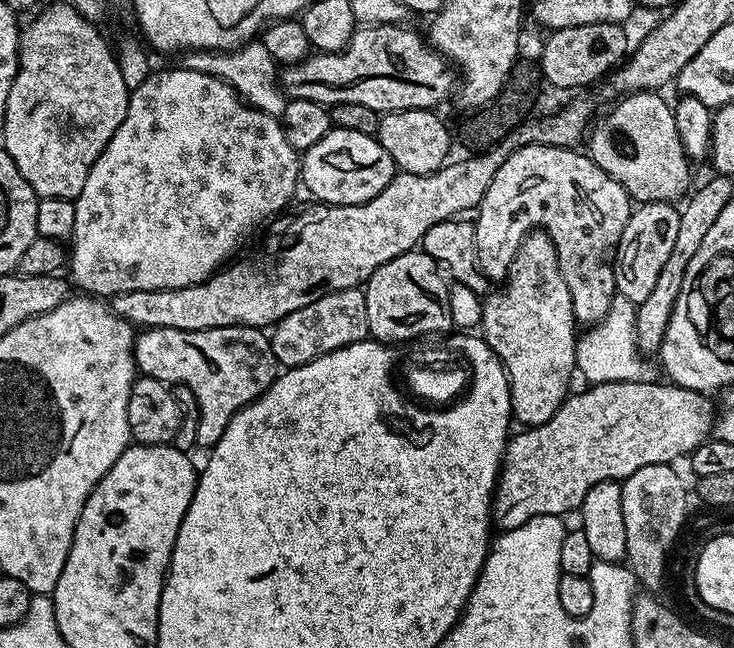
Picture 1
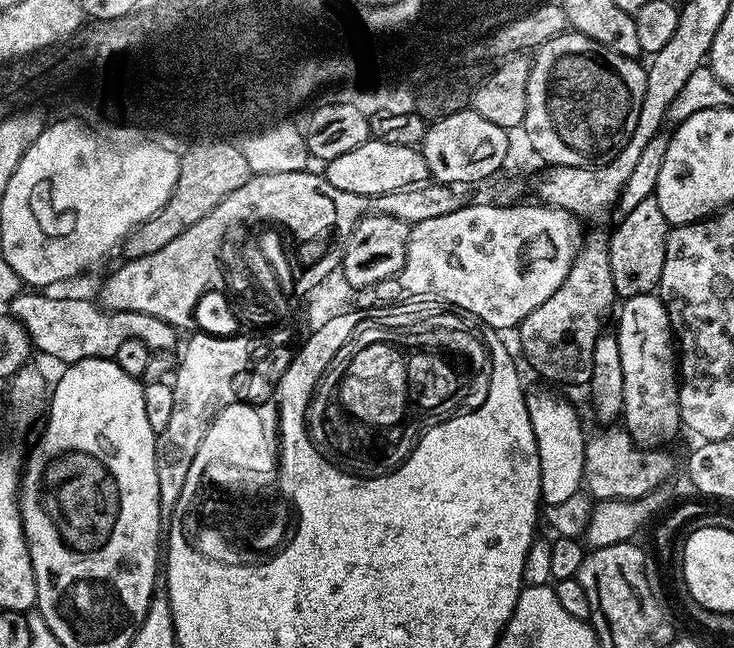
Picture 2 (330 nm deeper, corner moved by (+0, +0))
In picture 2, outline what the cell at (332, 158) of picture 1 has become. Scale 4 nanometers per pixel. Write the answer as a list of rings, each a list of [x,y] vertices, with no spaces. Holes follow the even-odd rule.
[[[373,138],[362,142],[362,146],[354,146],[354,150],[338,154],[338,158],[327,161],[323,165],[322,174],[330,182],[330,186],[338,186],[338,190],[363,196],[390,194],[394,190],[419,186],[429,179],[428,167],[419,147],[395,145]]]

